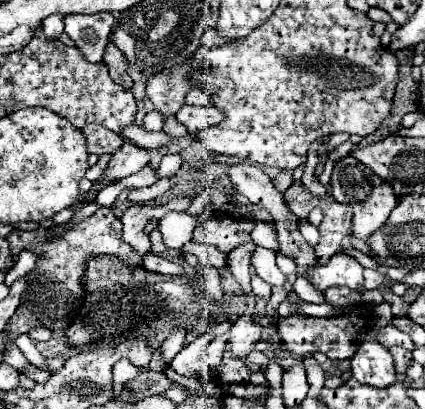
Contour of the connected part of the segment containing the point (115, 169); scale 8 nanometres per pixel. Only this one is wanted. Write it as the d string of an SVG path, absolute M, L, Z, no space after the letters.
M124 140L124 144L112 154L112 160L102 176L110 178L110 180L120 180L124 176L136 174L148 162L150 162L150 158L148 158L148 152L144 148L136 146L130 140Z

